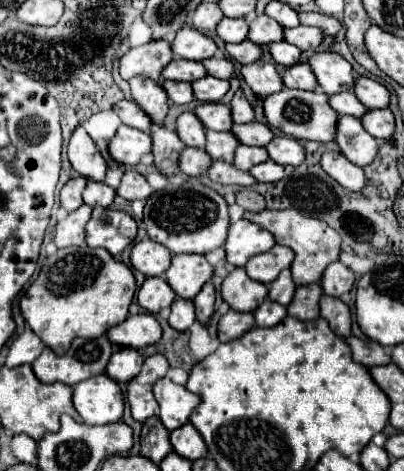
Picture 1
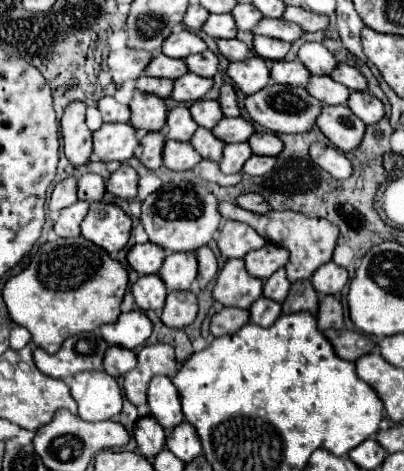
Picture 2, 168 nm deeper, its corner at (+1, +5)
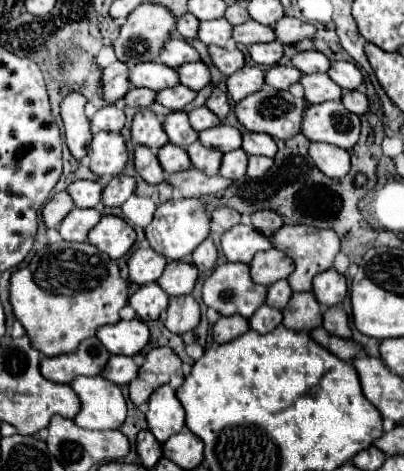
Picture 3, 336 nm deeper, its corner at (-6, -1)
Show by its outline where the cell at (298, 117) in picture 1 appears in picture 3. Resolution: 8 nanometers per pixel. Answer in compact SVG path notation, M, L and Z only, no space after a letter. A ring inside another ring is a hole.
M265 86L263 90L243 98L237 106L235 106L235 114L239 118L239 122L251 130L251 132L265 132L273 138L293 138L295 134L301 132L301 124L303 124L303 110L307 108L305 98L297 98L291 92L281 92L281 90L271 90L269 86Z

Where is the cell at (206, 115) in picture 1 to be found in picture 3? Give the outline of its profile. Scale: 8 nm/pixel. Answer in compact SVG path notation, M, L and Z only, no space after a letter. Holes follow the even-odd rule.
M207 106L191 110L191 112L189 112L189 122L191 122L191 126L193 126L197 132L221 124L221 120L217 118L217 114L211 114L211 110L207 110Z

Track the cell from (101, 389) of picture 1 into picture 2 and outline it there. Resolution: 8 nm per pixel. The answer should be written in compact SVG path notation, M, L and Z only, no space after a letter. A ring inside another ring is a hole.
M104 370L76 374L70 390L78 402L78 416L86 422L112 420L122 410L122 392L116 380Z

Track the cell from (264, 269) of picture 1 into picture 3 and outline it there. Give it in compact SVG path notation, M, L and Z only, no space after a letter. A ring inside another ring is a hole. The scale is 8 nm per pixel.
M275 248L255 254L249 266L251 266L251 278L255 280L255 284L261 286L271 286L273 282L287 278L293 272L293 260Z

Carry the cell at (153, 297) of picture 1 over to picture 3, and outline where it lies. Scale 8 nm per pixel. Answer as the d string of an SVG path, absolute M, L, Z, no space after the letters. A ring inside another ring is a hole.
M153 282L153 284L141 286L129 298L129 304L135 308L135 312L139 314L141 320L157 320L165 312L165 308L169 304L169 296L157 282Z

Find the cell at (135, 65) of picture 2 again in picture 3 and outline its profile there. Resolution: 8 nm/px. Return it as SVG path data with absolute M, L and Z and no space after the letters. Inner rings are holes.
M113 62L111 66L107 66L103 70L101 82L103 82L103 98L113 104L119 98L123 98L127 94L127 90L131 88L131 82L127 78L127 64L125 62Z

